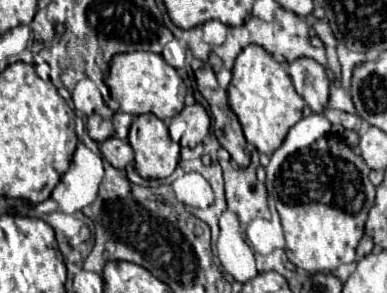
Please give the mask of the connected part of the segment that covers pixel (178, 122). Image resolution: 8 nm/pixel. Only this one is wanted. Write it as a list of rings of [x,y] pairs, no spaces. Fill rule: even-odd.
[[[200,103],[184,107],[168,126],[170,137],[182,147],[196,147],[210,131],[210,117]]]

